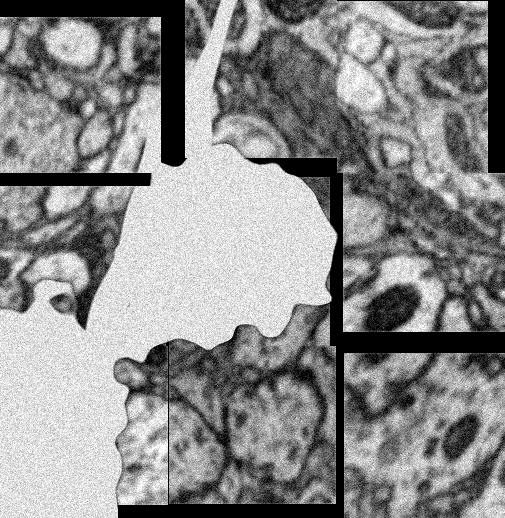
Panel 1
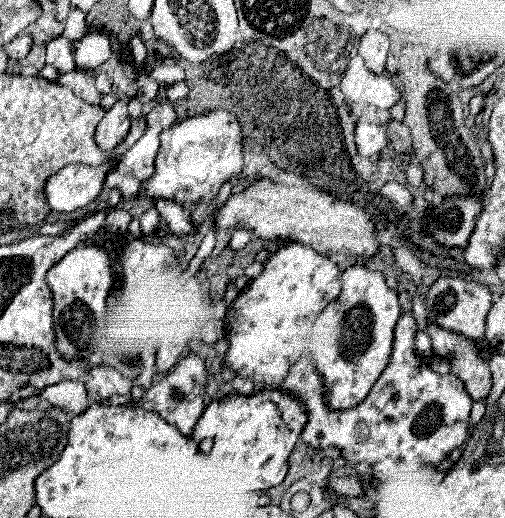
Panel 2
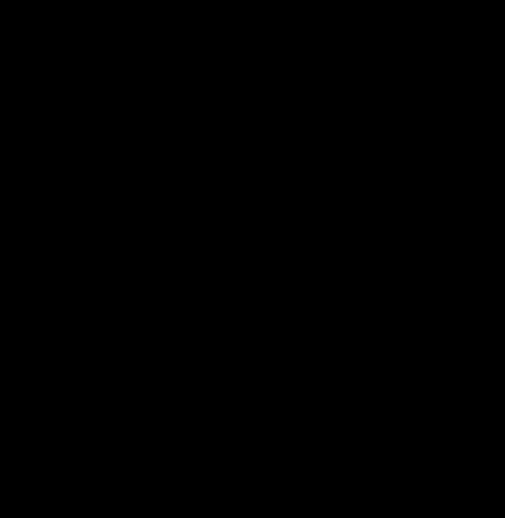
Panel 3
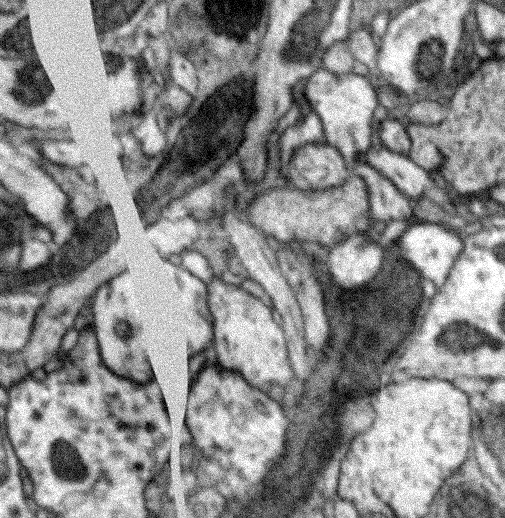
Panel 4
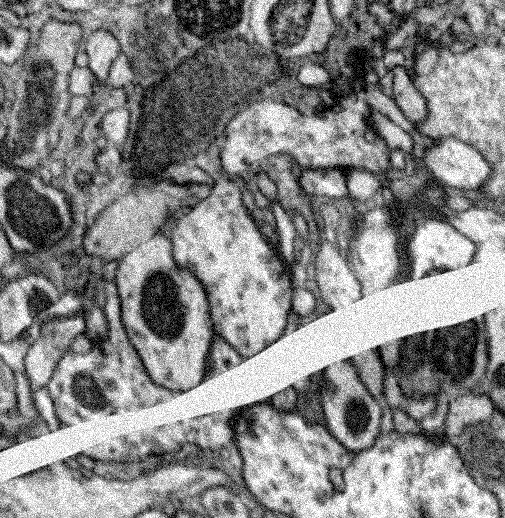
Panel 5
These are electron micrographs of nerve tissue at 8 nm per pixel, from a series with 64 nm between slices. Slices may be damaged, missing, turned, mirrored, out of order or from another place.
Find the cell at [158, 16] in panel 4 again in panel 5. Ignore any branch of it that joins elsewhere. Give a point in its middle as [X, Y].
[103, 49]

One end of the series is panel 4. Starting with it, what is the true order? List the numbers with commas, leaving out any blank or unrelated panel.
4, 1, 2, 5

